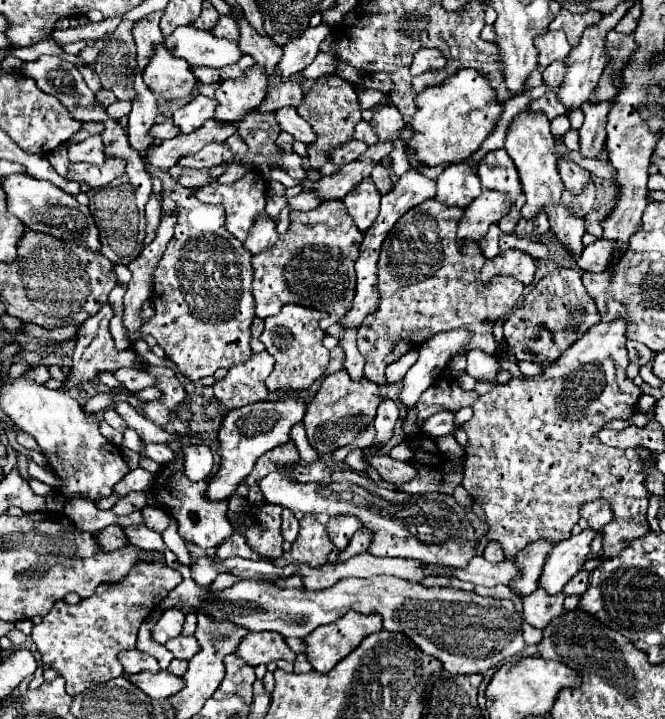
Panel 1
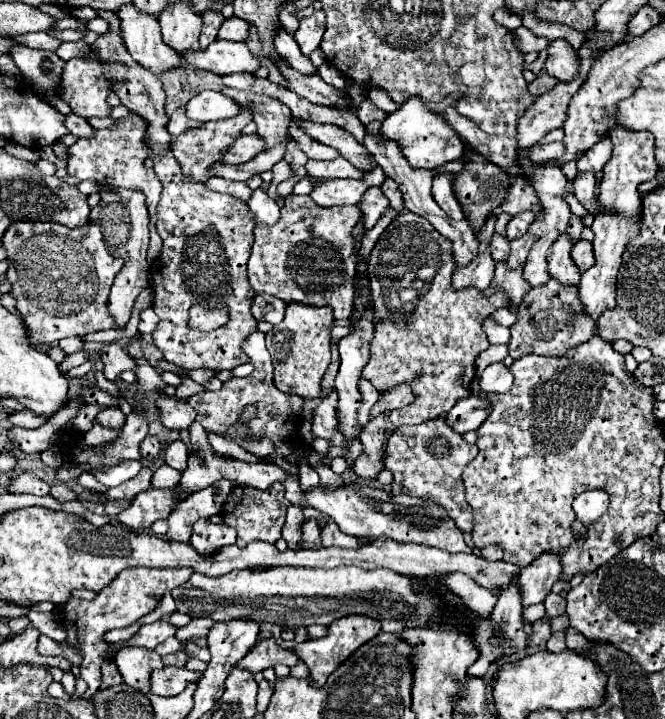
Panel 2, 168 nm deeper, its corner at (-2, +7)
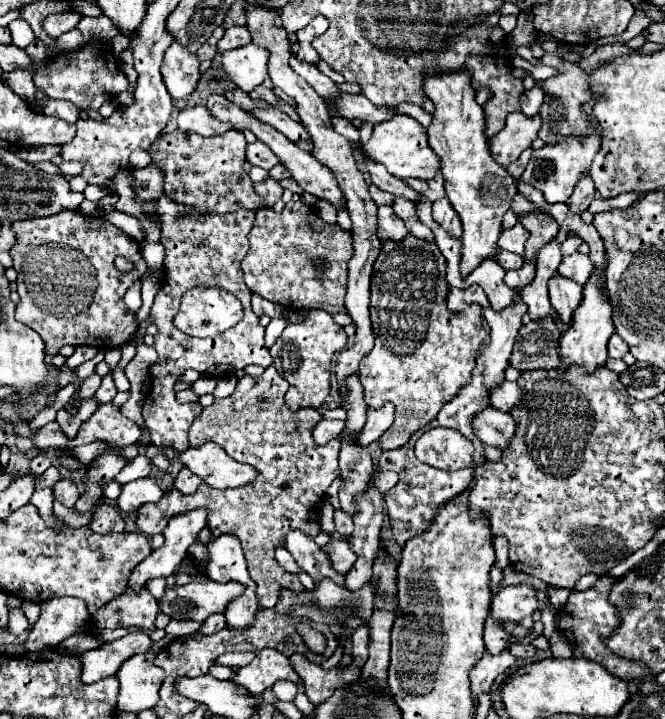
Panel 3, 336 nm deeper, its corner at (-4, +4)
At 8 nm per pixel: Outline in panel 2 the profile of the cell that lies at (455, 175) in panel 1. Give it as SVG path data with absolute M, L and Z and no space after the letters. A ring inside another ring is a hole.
M440 174L434 178L434 186L432 186L432 196L438 202L438 206L452 218L452 220L462 220L464 212L460 202L456 200L454 192L452 192L452 174Z

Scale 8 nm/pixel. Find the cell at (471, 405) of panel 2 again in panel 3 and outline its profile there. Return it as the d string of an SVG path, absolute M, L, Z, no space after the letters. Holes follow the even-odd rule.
M486 407L472 417L472 429L482 443L502 447L510 441L516 425L508 413L496 407Z

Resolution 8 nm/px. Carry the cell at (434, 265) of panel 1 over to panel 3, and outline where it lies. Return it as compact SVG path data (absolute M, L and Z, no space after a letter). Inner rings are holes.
M412 233L406 235L400 243L388 239L382 243L382 251L374 263L374 271L372 271L372 303L370 303L370 315L372 315L372 329L376 333L376 343L372 347L372 351L360 361L360 377L362 377L362 385L364 385L364 397L366 397L366 405L368 407L380 407L384 401L390 401L396 407L396 419L390 425L390 429L380 437L380 445L382 449L398 449L402 445L406 445L406 441L410 439L410 435L414 431L418 431L420 427L428 425L432 419L436 419L438 411L442 409L444 403L448 403L452 397L456 397L460 393L460 389L470 381L472 377L472 369L474 369L474 357L478 351L478 345L482 345L482 327L480 327L480 319L482 319L482 307L480 305L468 305L466 311L460 313L452 313L446 307L446 293L448 293L448 281L446 281L446 257L442 257L438 245L434 241L426 241L426 239L418 239Z

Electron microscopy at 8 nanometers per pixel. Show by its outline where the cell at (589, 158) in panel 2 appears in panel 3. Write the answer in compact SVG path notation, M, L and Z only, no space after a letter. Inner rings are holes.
M582 173L576 187L574 187L574 193L570 197L570 211L574 213L580 213L584 209L588 209L588 205L592 203L594 199L594 193L596 193L596 187L594 187L594 181L590 177L590 173Z

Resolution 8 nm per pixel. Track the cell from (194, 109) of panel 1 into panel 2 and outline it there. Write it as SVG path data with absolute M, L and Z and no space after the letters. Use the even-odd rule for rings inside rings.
M204 90L196 94L186 104L186 110L188 110L188 118L198 122L224 120L224 118L234 118L236 114L240 114L240 106L234 100L214 90Z

